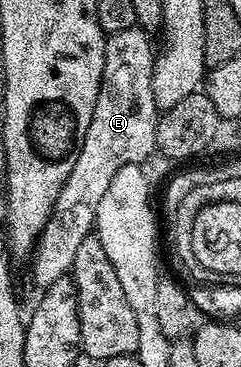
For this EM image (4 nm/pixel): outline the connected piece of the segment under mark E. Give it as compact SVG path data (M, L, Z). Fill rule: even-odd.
M143 27L122 30L118 34L108 36L104 41L104 65L102 66L102 82L98 90L98 102L94 106L94 114L90 118L90 127L86 130L86 138L80 144L80 151L74 158L74 170L70 170L70 178L58 190L58 198L52 207L50 218L36 240L36 249L30 257L32 263L32 280L37 289L43 290L58 278L69 275L72 271L74 254L78 254L78 246L82 246L82 238L93 235L96 226L98 205L106 195L114 174L122 170L122 166L131 164L143 165L148 155L156 152L156 122L158 109L154 102L152 90L152 61L154 59L154 40Z

